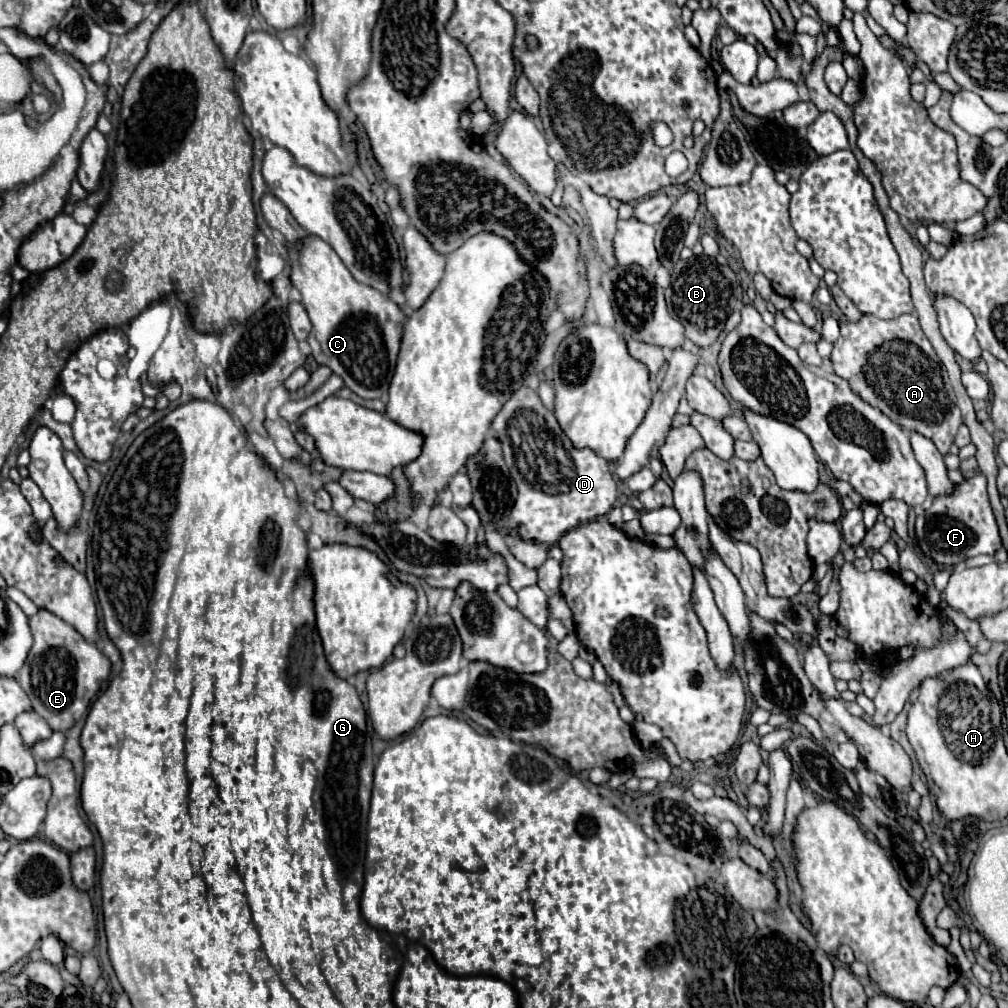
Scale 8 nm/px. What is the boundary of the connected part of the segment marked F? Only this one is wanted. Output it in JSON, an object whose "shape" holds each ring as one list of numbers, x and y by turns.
{"shape":[[978,473,954,485,952,493,936,495,930,507,916,517,916,543,922,555,946,567,954,567,974,555,994,555,1002,549,1002,539,986,493,986,477]]}

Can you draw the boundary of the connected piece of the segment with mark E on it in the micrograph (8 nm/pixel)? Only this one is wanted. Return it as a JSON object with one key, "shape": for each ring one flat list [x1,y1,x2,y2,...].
{"shape":[[46,609,28,617,28,625,34,645,16,679,30,697,32,709,46,719,52,731,68,731,88,711,92,699,108,679,110,659,94,643,88,643,72,625]]}

